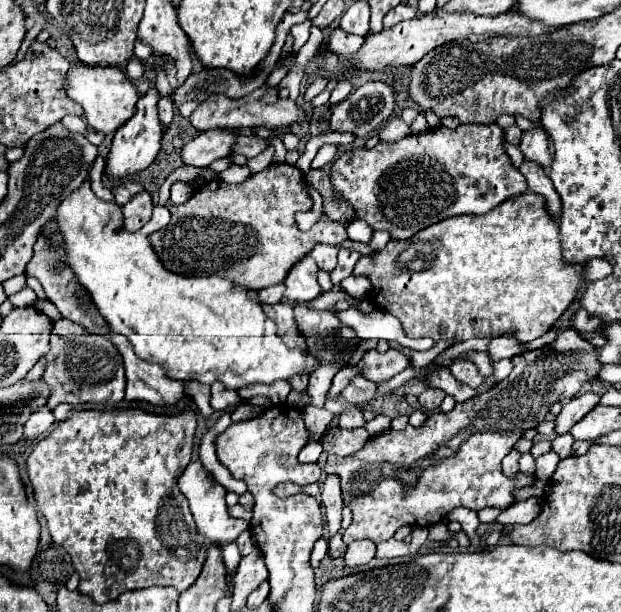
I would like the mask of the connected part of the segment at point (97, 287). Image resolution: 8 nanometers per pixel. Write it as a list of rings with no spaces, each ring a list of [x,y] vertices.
[[[85,183],[59,205],[57,213],[43,225],[41,233],[45,239],[51,239],[49,233],[53,227],[59,229],[63,237],[61,245],[65,249],[65,265],[71,267],[75,281],[91,295],[97,311],[103,319],[107,319],[109,329],[125,335],[139,359],[161,365],[171,379],[199,381],[205,385],[221,381],[229,389],[237,389],[257,381],[273,383],[277,379],[293,379],[295,375],[311,375],[315,365],[319,365],[319,357],[311,353],[309,345],[287,347],[277,335],[277,325],[265,315],[263,307],[249,289],[219,275],[183,277],[163,267],[153,245],[149,243],[149,235],[165,227],[169,217],[169,211],[163,205],[157,205],[151,221],[143,229],[129,233],[123,225],[121,207],[99,199]]]

